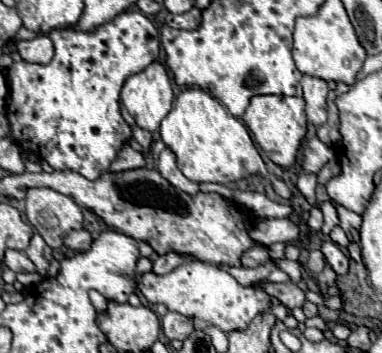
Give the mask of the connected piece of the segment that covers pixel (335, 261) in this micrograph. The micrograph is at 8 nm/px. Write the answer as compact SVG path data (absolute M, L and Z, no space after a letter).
M326 241L326 243L322 243L320 251L324 253L326 263L334 269L336 275L346 275L346 273L348 273L348 257L338 249L336 243Z

